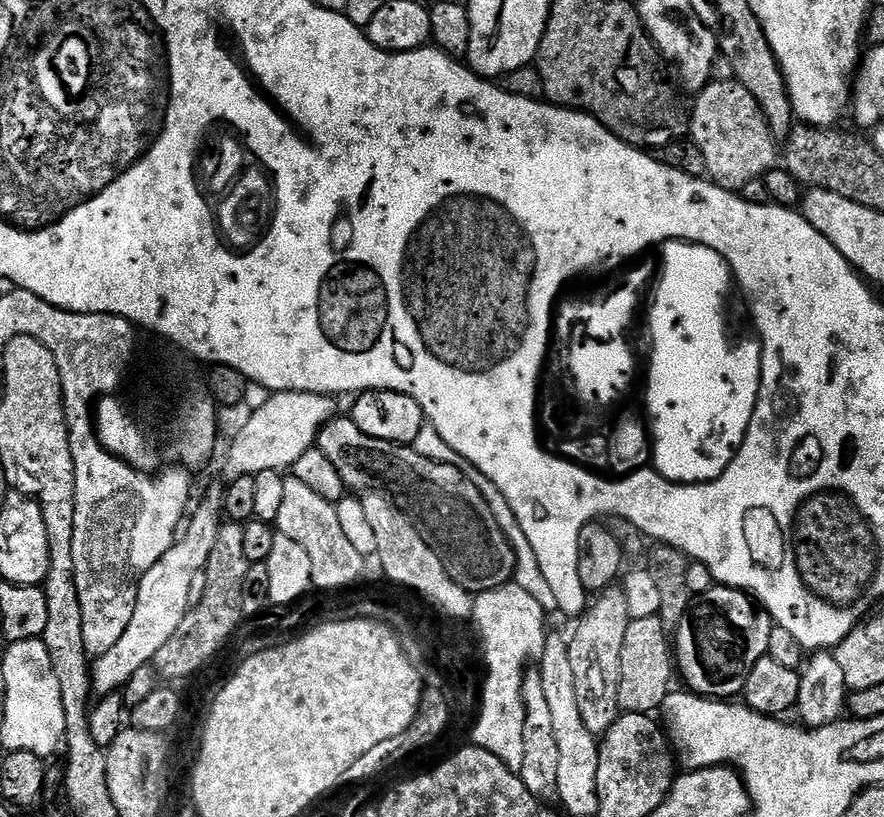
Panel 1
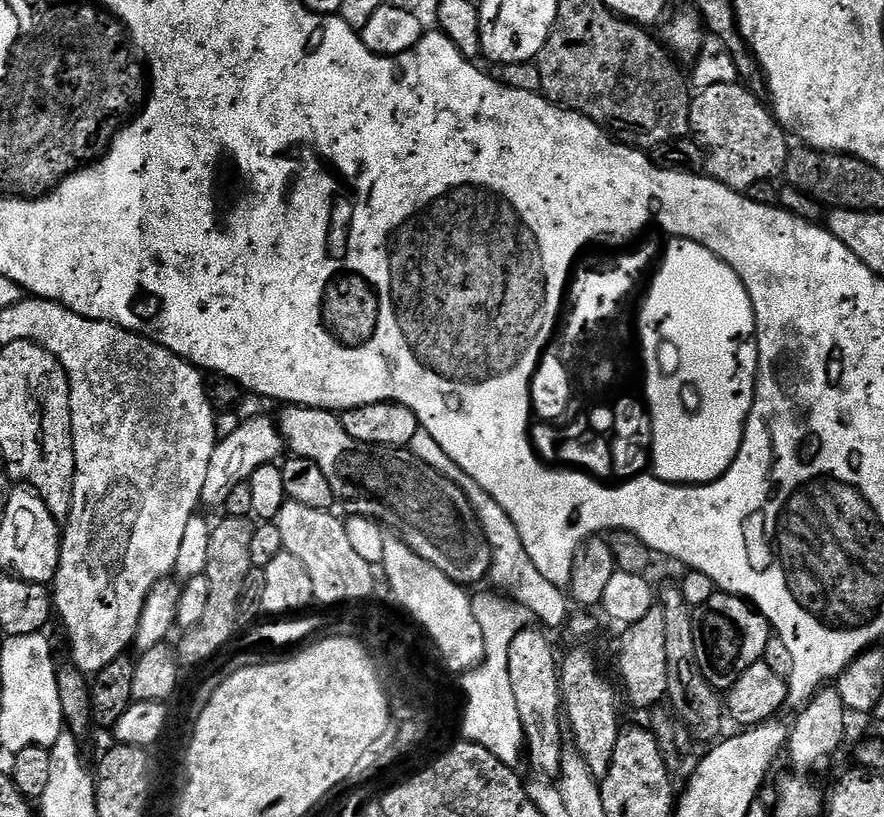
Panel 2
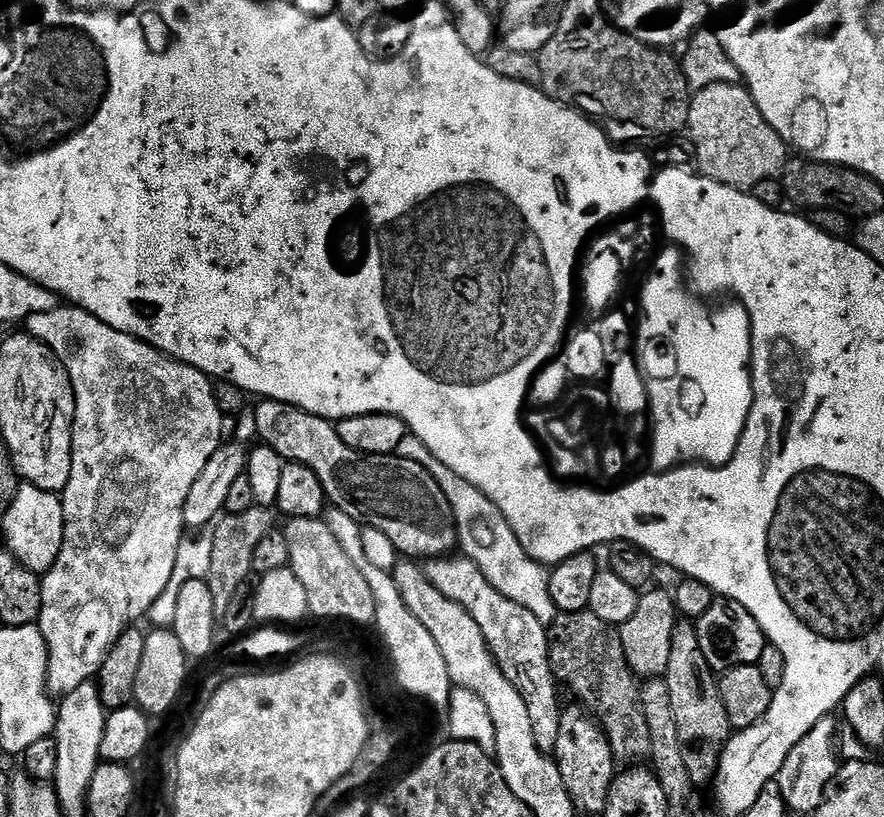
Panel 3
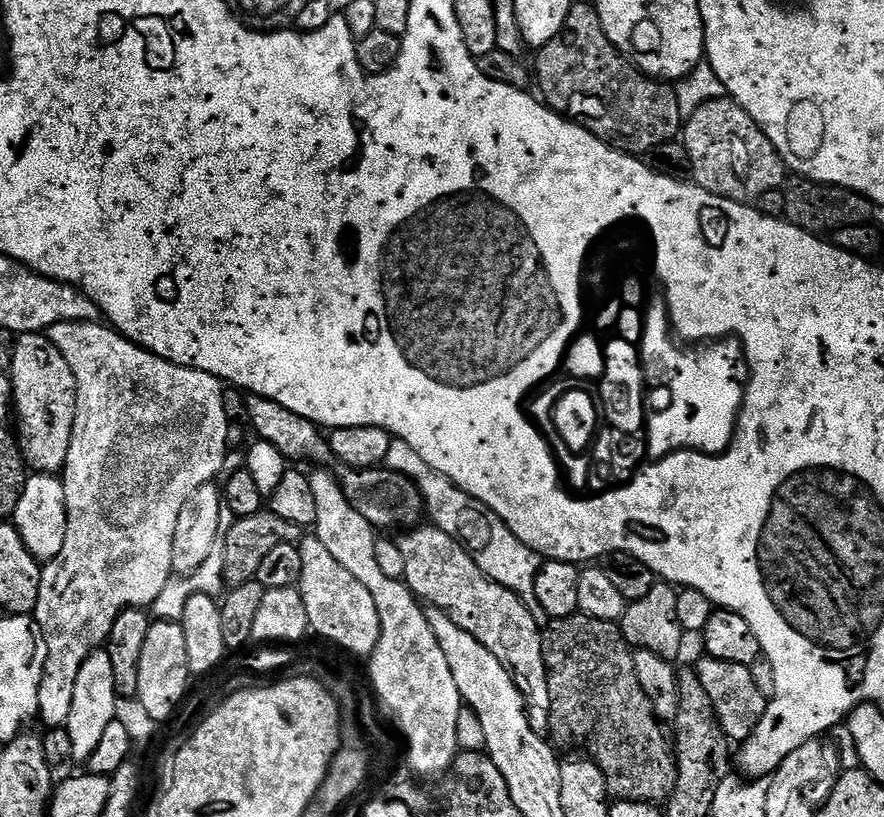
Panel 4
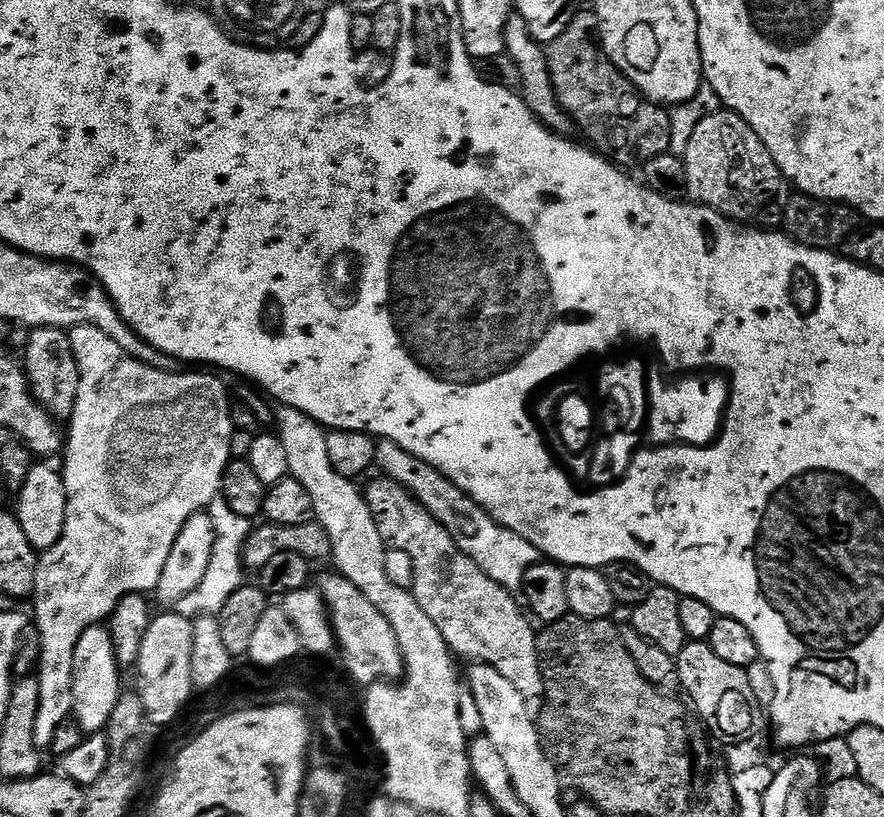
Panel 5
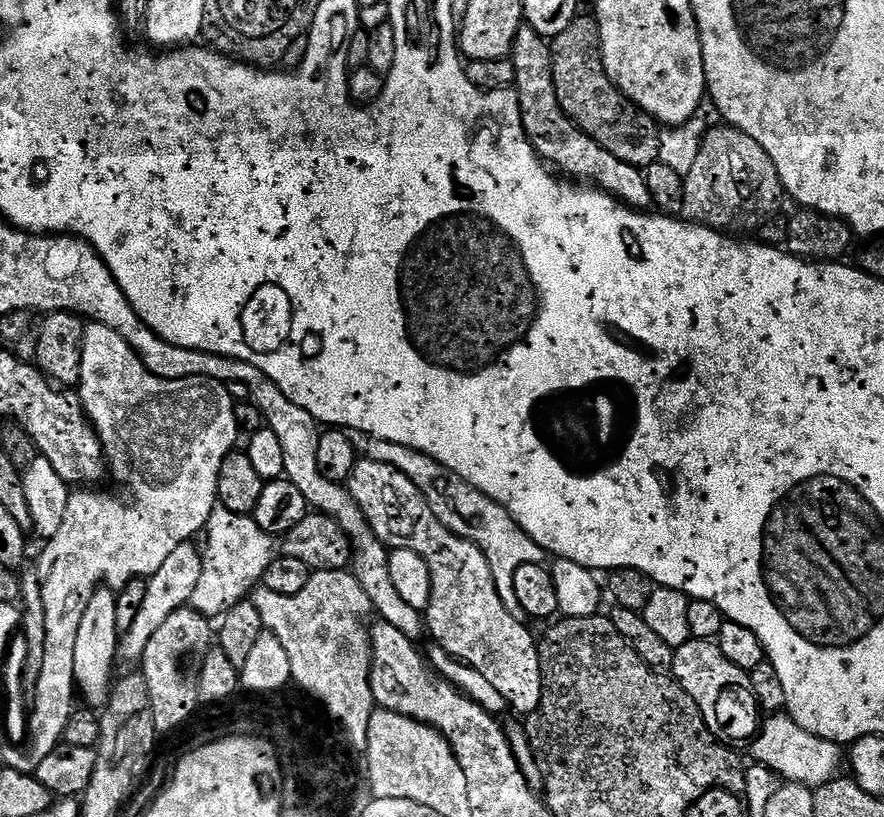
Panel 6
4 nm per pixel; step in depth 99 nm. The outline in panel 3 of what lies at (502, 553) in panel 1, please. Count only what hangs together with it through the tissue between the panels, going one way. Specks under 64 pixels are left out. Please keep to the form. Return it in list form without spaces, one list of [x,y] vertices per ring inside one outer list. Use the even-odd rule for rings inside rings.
[[[261,399],[256,408],[256,432],[267,447],[273,448],[286,462],[310,466],[314,474],[318,474],[318,482],[322,482],[322,490],[327,503],[331,507],[342,510],[342,514],[350,514],[359,524],[366,528],[382,530],[390,542],[394,542],[397,553],[408,558],[435,558],[451,553],[457,547],[456,519],[452,513],[450,502],[446,502],[446,494],[442,494],[442,486],[434,482],[434,478],[418,462],[410,462],[410,458],[391,456],[368,456],[365,452],[350,450],[342,438],[338,438],[336,424],[331,420],[323,420],[321,416],[310,414],[298,406],[290,406],[286,402]]]

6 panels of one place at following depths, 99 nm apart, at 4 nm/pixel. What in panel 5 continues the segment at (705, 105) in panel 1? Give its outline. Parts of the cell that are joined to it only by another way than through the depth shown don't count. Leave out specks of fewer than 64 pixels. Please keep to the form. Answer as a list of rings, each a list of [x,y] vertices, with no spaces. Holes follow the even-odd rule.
[[[731,110],[702,119],[694,128],[682,159],[688,179],[687,199],[721,212],[730,220],[744,222],[747,216],[755,217],[780,192],[782,177],[770,150],[766,150],[762,138],[754,134],[749,124]]]

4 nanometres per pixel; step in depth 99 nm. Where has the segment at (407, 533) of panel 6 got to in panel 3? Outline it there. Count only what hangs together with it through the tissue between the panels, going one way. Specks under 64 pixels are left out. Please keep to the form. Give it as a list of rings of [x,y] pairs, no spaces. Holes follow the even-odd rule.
[[[445,554],[429,559],[423,565],[424,577],[450,602],[458,602],[474,622],[478,622],[478,630],[488,643],[488,649],[496,659],[496,664],[506,674],[506,678],[522,694],[526,702],[526,711],[530,714],[530,730],[534,734],[534,742],[542,751],[555,753],[558,742],[558,726],[562,703],[556,697],[558,681],[552,674],[548,657],[548,629],[530,610],[518,606],[518,602],[510,602],[506,594],[498,594],[490,582],[486,582],[486,574],[474,566],[470,557],[463,554]]]

